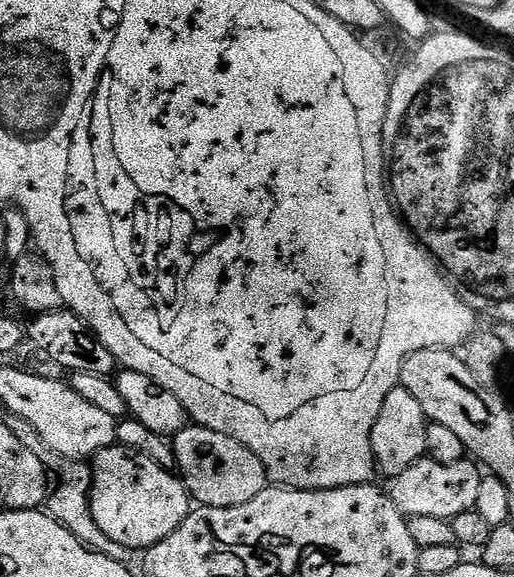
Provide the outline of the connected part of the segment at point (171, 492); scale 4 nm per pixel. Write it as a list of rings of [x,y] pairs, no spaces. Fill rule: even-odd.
[[[120,445],[106,447],[93,456],[89,466],[93,521],[97,521],[97,525],[101,525],[101,533],[105,533],[105,537],[111,538],[112,541],[117,541],[117,545],[125,545],[140,553],[146,552],[147,548],[157,545],[157,541],[165,541],[165,537],[169,537],[169,533],[173,533],[173,529],[177,529],[193,510],[192,497],[187,492],[182,478],[162,468],[141,452]]]

